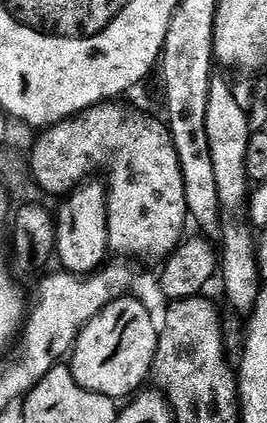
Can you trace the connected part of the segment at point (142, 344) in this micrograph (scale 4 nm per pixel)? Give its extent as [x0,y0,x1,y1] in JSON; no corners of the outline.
[69,300,160,400]

